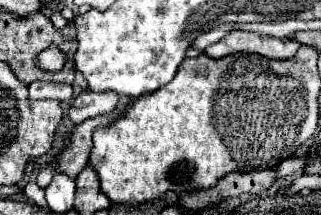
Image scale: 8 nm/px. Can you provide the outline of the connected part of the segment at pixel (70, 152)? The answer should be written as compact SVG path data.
M120 103L110 115L98 115L98 117L86 119L84 123L76 125L70 133L70 143L64 147L64 151L48 167L44 167L38 173L36 183L42 189L46 189L56 173L64 173L64 175L76 179L78 173L88 165L88 155L92 151L92 131L96 127L102 127L102 125L108 125L110 121L114 121L124 111L126 105L128 103Z

